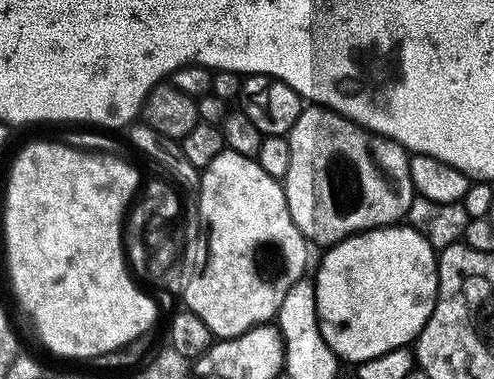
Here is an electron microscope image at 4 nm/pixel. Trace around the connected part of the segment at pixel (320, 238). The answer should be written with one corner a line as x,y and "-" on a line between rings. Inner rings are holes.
307,104
290,128
288,134
290,158
284,178
288,211
296,227
306,236
307,242
314,241
321,247
335,245
353,233
367,229
381,229
401,222
404,217
402,185
410,185
411,154
396,141
381,137
370,130
342,117
323,105

